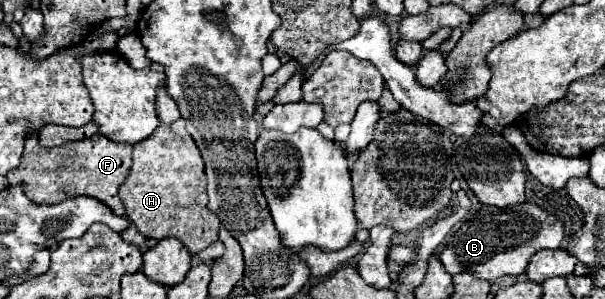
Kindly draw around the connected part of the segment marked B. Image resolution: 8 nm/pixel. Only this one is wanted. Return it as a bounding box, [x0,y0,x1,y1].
[440,203,564,283]

